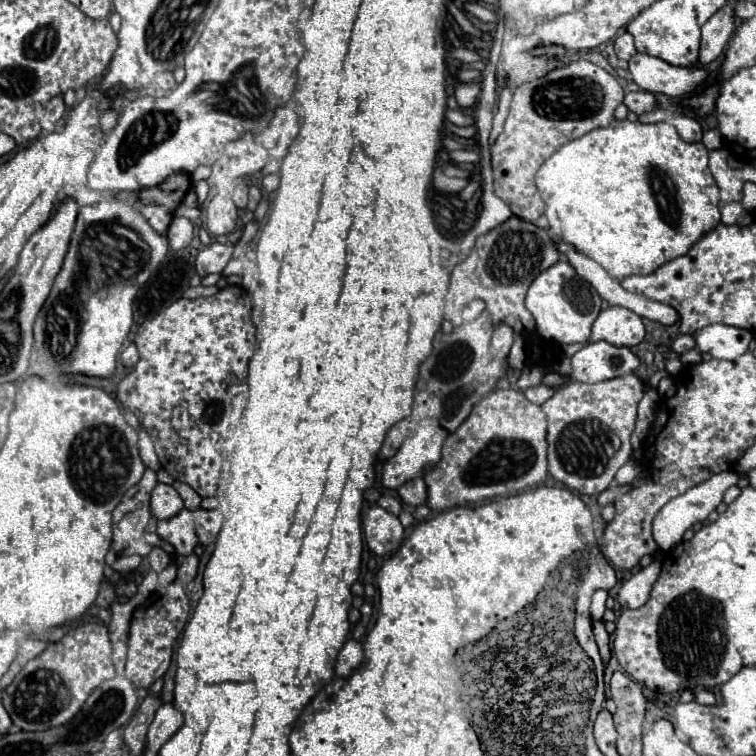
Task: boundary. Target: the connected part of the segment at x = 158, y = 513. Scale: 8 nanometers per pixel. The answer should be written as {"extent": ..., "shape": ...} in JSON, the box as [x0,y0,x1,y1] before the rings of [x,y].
{"extent":[150,484,184,520],"shape":[[[158,484],[158,486],[152,490],[150,508],[152,508],[152,514],[154,514],[158,520],[168,520],[168,518],[176,516],[176,514],[184,508],[184,502],[182,502],[182,498],[178,496],[178,492],[176,492],[172,486],[168,486],[168,484]]]}

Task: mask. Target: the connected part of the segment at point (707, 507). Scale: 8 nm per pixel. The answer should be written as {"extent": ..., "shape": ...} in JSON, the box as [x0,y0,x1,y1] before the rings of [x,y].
{"extent":[652,470,740,552],"shape":[[[730,470],[730,472],[720,472],[720,474],[714,474],[712,478],[708,478],[706,482],[702,482],[700,486],[694,486],[690,488],[688,492],[672,498],[664,508],[658,512],[652,524],[652,532],[654,540],[658,544],[658,547],[664,551],[669,552],[672,546],[676,546],[678,542],[682,542],[682,534],[692,528],[696,522],[704,522],[708,518],[708,514],[712,510],[716,510],[716,506],[722,502],[722,496],[724,492],[730,488],[730,486],[736,486],[740,480],[740,474]]]}

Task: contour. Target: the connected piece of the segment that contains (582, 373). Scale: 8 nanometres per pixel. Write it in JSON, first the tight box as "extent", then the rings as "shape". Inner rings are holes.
{"extent":[572,340,640,384],"shape":[[[604,340],[582,346],[572,356],[572,380],[594,384],[616,376],[632,374],[640,360],[628,346],[612,346]]]}

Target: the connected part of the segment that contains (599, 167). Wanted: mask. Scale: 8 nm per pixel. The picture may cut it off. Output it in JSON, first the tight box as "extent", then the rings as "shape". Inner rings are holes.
{"extent":[536,120,720,280],"shape":[[[614,120],[610,126],[606,128],[598,128],[592,130],[588,134],[584,134],[578,140],[572,140],[568,144],[564,144],[558,152],[554,152],[536,172],[536,188],[546,204],[546,218],[550,224],[550,232],[558,238],[562,238],[566,244],[570,244],[572,248],[576,248],[578,252],[586,254],[588,258],[592,258],[594,262],[598,262],[612,278],[622,280],[626,276],[632,274],[650,274],[652,270],[656,270],[656,266],[662,266],[664,262],[668,262],[668,258],[678,258],[680,254],[686,254],[690,250],[690,246],[704,236],[706,232],[710,232],[712,228],[716,228],[720,224],[720,208],[718,208],[718,200],[720,200],[720,192],[716,186],[716,180],[712,178],[710,170],[708,170],[708,150],[702,142],[696,144],[688,144],[684,142],[676,128],[664,122],[656,122],[656,124],[642,124],[642,122],[630,122],[630,120]]]}

